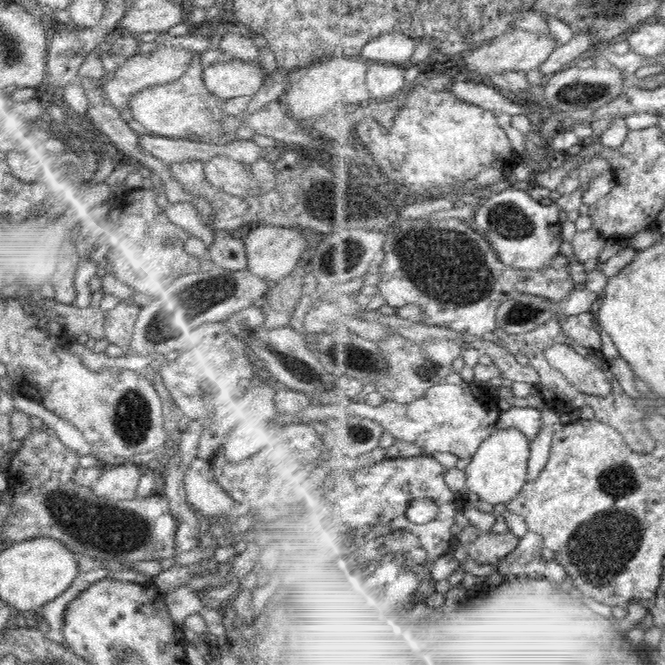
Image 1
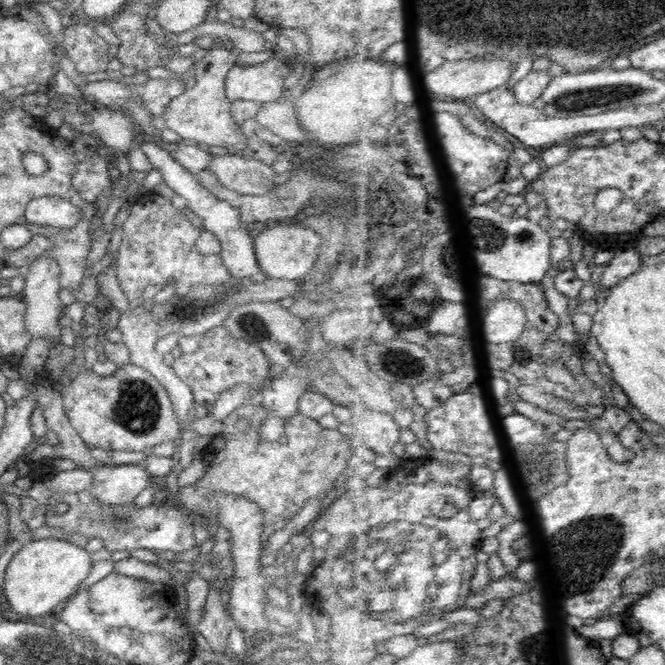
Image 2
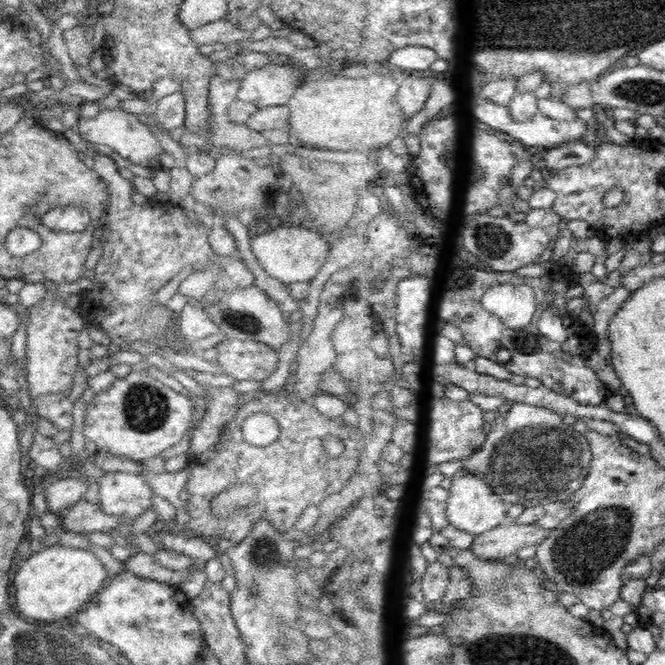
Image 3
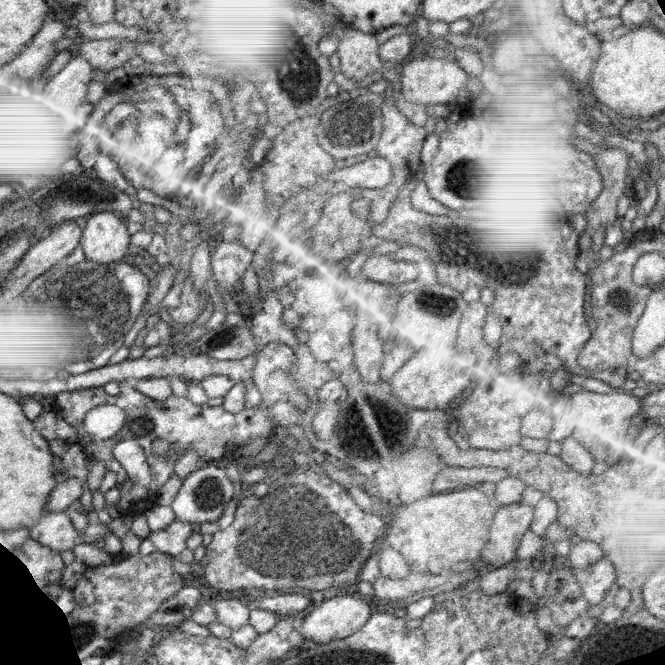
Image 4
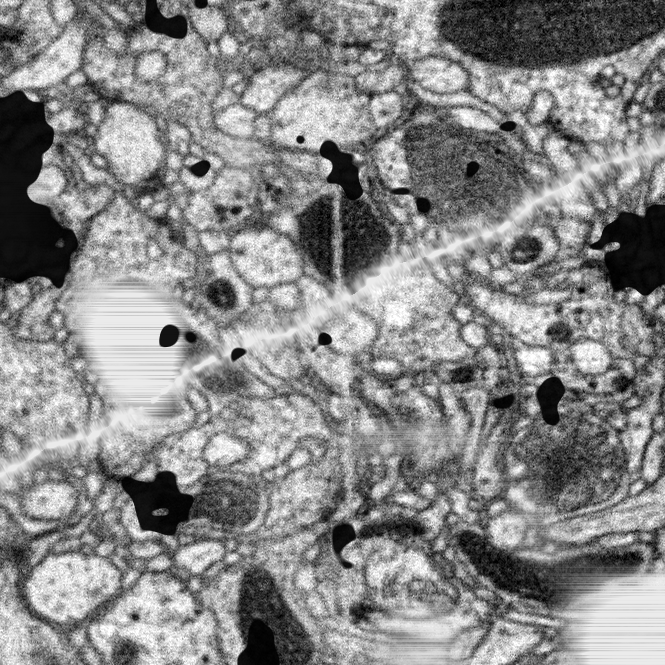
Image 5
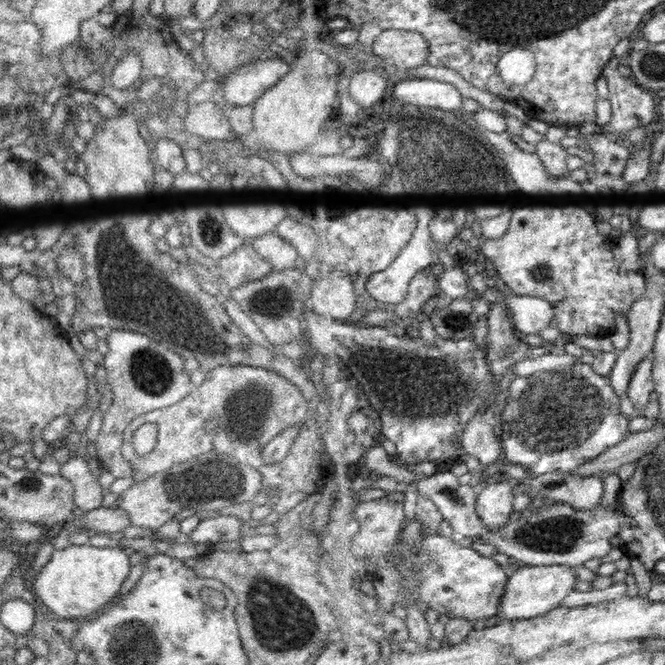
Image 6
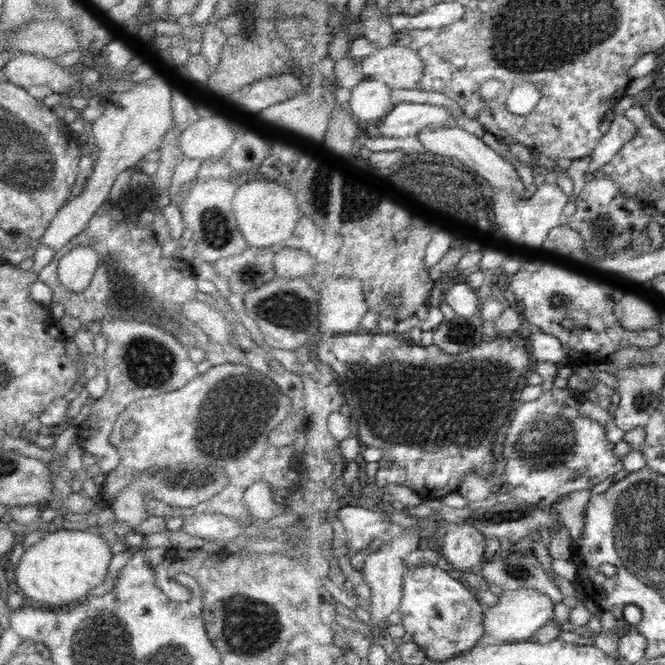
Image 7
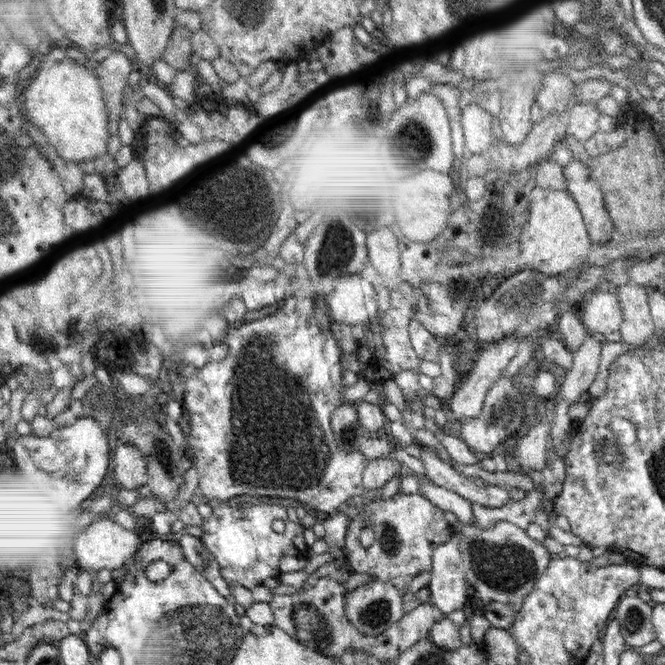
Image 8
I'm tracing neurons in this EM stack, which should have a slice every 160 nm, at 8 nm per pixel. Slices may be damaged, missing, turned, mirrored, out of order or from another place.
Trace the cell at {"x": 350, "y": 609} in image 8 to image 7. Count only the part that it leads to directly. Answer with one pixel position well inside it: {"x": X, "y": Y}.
{"x": 637, "y": 311}

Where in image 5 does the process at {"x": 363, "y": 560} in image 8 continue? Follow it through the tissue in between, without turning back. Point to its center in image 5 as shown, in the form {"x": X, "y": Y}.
{"x": 593, "y": 313}

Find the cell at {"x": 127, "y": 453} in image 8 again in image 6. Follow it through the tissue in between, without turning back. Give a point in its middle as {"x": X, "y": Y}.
{"x": 496, "y": 505}

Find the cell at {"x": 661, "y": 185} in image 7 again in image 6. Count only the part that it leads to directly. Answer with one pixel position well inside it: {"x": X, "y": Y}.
{"x": 632, "y": 107}

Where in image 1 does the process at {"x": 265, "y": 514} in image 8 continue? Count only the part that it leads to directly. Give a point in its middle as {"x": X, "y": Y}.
{"x": 530, "y": 421}

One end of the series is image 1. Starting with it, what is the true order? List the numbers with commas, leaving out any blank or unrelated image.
1, 2, 3, 4, 5, 6, 7, 8

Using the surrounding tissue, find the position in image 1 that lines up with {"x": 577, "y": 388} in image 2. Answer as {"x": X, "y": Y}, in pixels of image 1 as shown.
{"x": 594, "y": 380}

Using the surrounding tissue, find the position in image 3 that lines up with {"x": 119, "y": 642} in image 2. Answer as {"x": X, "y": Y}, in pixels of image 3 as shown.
{"x": 125, "y": 644}

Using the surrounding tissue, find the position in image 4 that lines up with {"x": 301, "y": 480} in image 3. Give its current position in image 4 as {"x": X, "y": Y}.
{"x": 310, "y": 174}

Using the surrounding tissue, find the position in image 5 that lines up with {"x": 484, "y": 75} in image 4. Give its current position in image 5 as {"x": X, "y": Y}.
{"x": 85, "y": 490}

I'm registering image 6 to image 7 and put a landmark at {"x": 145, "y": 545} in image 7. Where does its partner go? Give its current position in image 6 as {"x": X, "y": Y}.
{"x": 176, "y": 553}

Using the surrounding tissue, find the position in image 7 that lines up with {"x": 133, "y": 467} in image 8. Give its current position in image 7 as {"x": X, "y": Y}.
{"x": 464, "y": 557}

